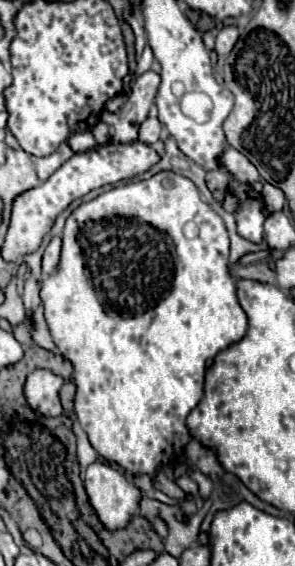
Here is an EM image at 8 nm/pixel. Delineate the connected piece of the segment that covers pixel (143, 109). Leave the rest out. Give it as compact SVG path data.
M149 70L133 82L127 102L119 112L115 112L115 116L103 112L101 120L113 128L111 134L115 142L133 142L137 138L137 128L147 118L157 88L159 88L159 74Z

